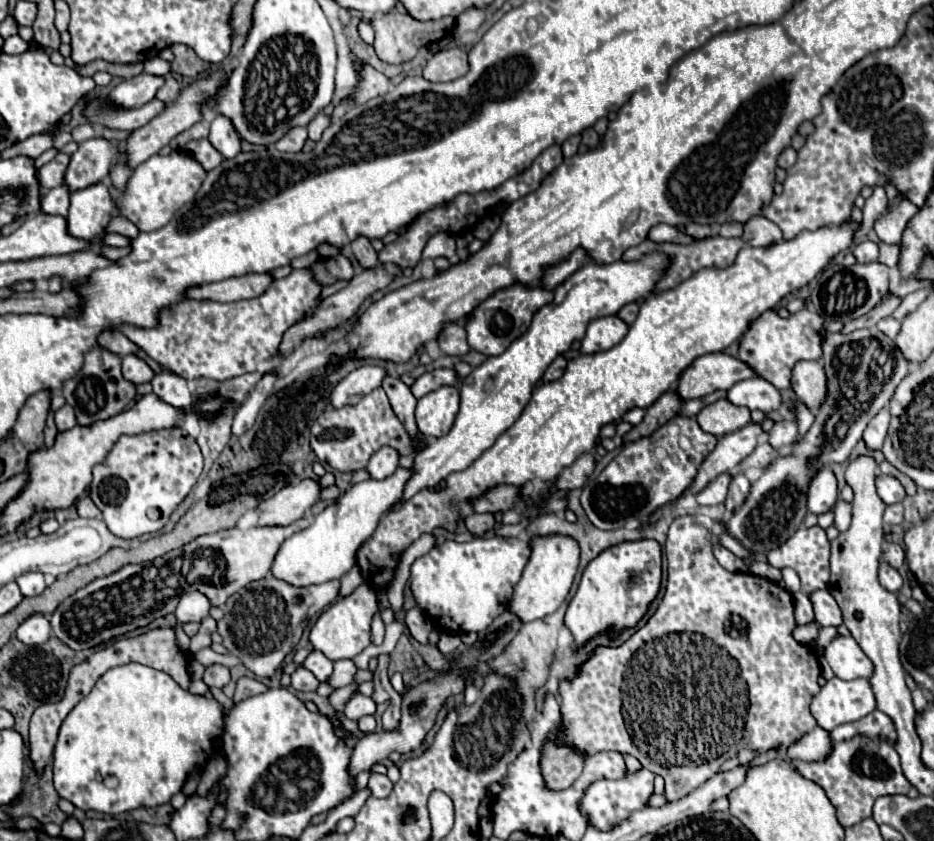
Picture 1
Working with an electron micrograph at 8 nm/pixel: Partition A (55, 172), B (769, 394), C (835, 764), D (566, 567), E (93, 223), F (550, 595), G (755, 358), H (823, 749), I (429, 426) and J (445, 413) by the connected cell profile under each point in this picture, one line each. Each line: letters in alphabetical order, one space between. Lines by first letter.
A
B
C
D F
E
G
H
I J

